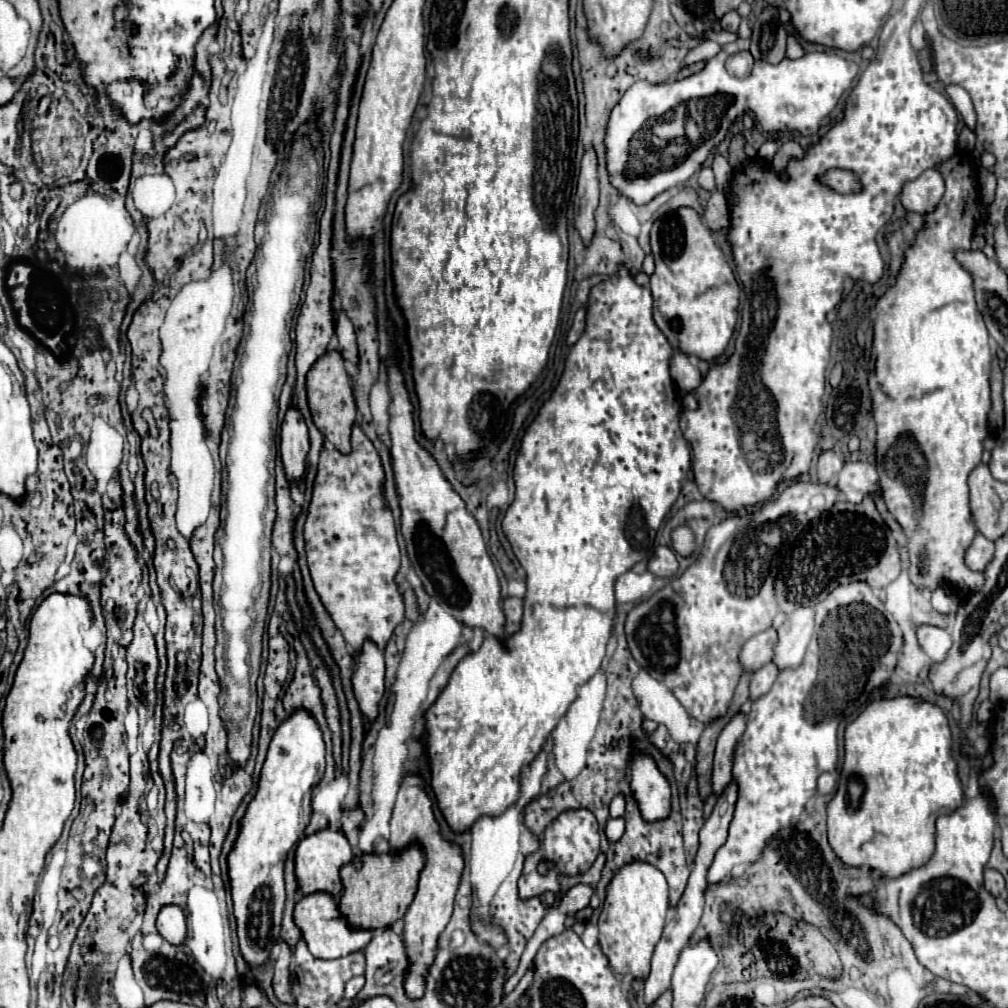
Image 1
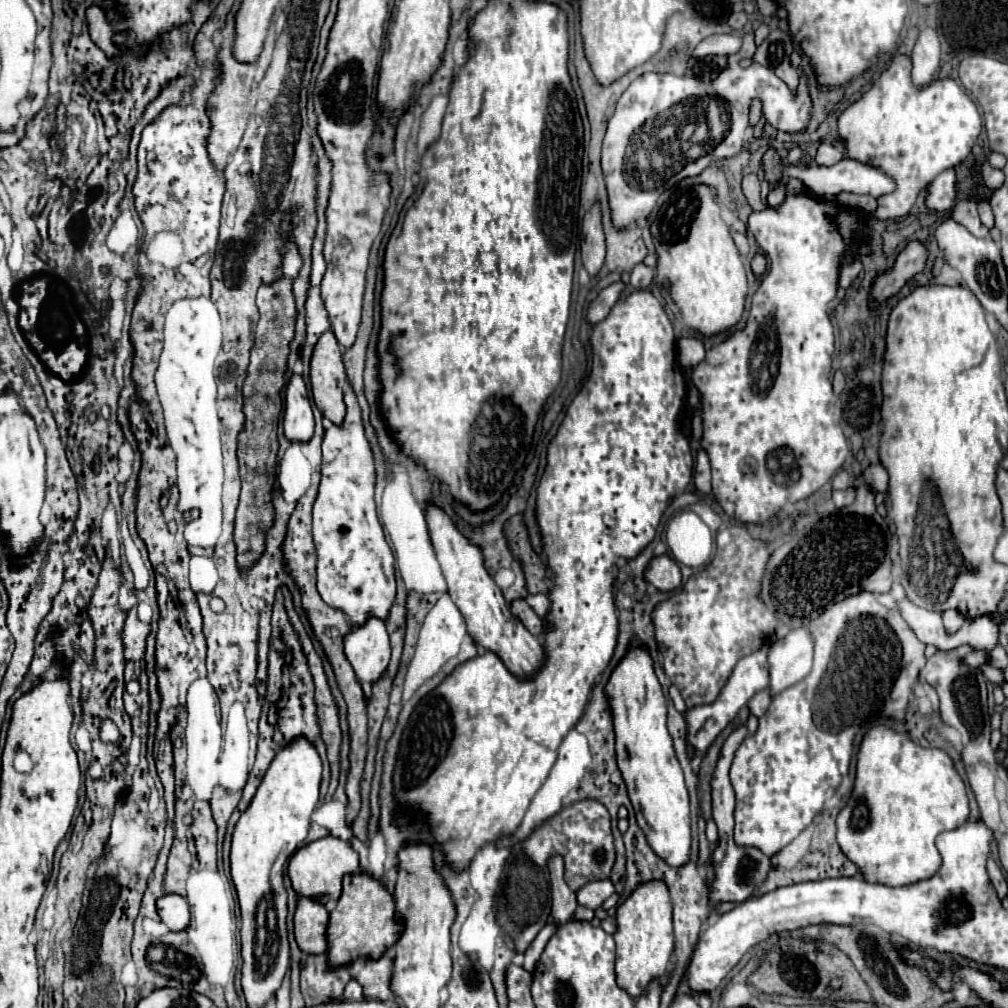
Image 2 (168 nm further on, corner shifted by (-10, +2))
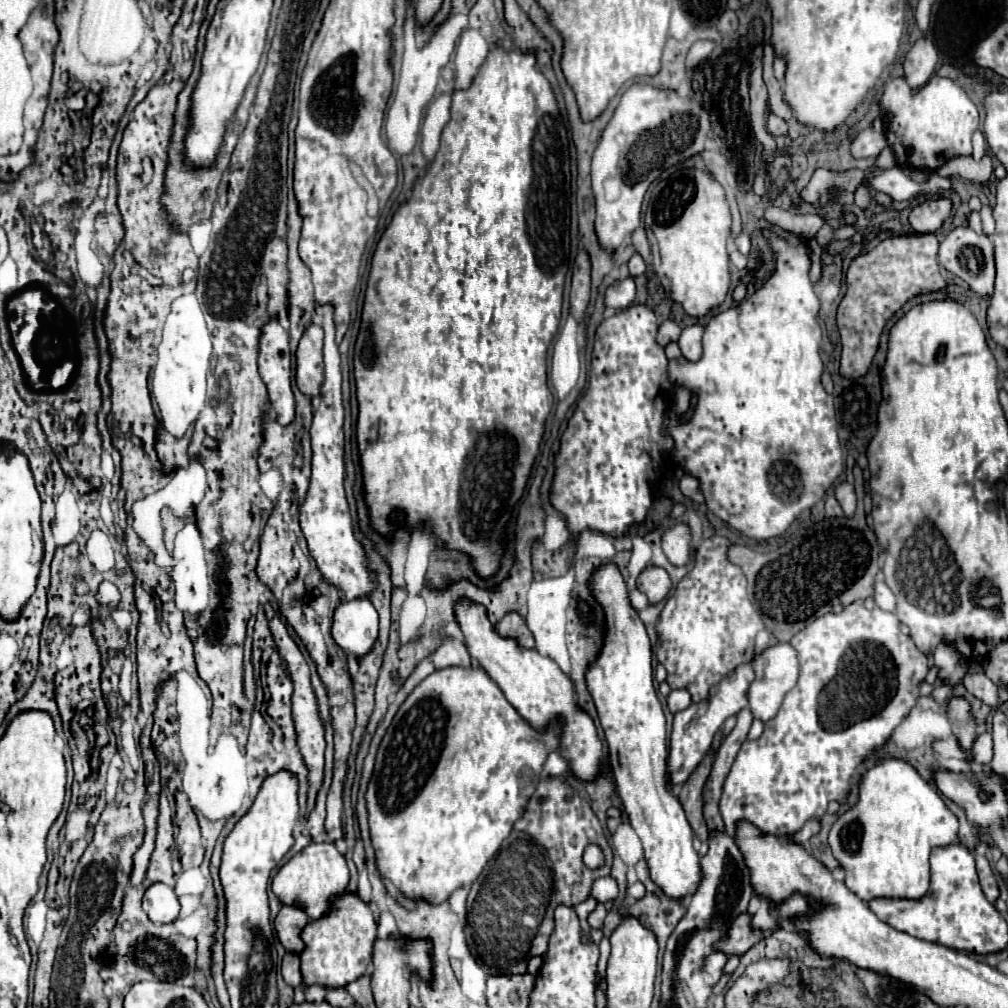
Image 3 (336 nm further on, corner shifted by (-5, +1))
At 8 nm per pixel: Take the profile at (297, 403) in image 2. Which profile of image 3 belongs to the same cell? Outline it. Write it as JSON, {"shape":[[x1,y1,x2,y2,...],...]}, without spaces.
{"shape":[[267,320,267,324,263,324,263,332,259,334,257,364,259,364,259,374,267,386,269,402,277,422,283,426,291,424,295,418,295,398,291,392,291,352,289,352,287,330,281,324,281,320]]}

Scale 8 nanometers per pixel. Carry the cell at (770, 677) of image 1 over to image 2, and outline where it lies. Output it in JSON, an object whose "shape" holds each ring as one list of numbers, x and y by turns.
{"shape":[[766,687,764,691,758,691,752,699,750,699,750,711,756,715,756,717,762,717,764,713,766,713,766,709,770,707,770,703,772,703,772,693,770,693,770,689]]}

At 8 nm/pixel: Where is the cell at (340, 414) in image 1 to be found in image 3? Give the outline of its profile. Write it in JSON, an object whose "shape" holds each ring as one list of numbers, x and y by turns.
{"shape":[[311,324,299,340,295,358,295,384,307,396,319,396,319,386,323,382,323,330]]}

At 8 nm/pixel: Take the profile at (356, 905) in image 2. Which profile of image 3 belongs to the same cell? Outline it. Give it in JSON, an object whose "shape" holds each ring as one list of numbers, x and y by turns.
{"shape":[[343,894,333,900,331,914,319,920,311,920,307,928,303,928,301,936,305,944,303,952,299,954,303,984,343,988,349,982,361,978,371,964,373,944,377,938,377,922,369,904,359,900,357,894]]}

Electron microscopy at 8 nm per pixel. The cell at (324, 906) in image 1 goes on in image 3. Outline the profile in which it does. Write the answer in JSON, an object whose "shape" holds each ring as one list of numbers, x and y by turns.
{"shape":[[283,906,279,910,279,914,275,916,273,926,275,926,275,932,279,930,277,938,287,952,299,954,303,950,303,942,301,942,299,934,307,922,309,922,307,914,295,906]]}

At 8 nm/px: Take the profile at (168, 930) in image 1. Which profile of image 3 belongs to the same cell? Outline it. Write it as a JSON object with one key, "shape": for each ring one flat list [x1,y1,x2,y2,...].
{"shape":[[155,882,145,890,143,910,155,924,169,924,179,916,179,900,171,886]]}

